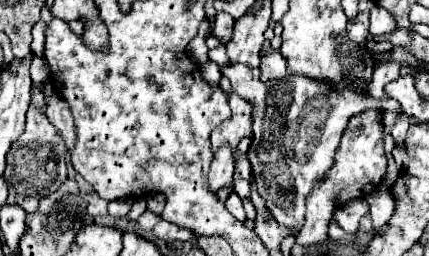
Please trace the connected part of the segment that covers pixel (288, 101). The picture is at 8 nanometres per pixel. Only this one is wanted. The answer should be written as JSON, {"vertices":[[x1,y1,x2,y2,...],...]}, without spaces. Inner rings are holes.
{"vertices":[[227,64,221,68,221,74,231,82,235,94,253,104,253,140,247,158,253,168,255,188,267,202,273,218,283,226,303,226,305,198,333,164,343,130,353,116,379,108,391,110,397,116,404,113,394,99,371,98,363,78,337,90,329,82,297,74,263,82,259,70,245,64]]}

